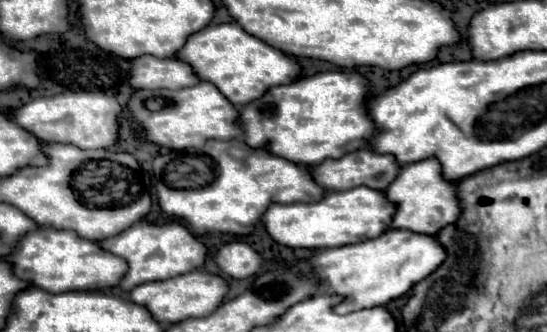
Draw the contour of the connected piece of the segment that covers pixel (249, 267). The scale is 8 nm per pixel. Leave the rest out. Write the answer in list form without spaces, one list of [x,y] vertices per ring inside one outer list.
[[[227,243],[217,251],[215,259],[223,273],[233,279],[247,279],[263,265],[261,255],[247,243]]]

